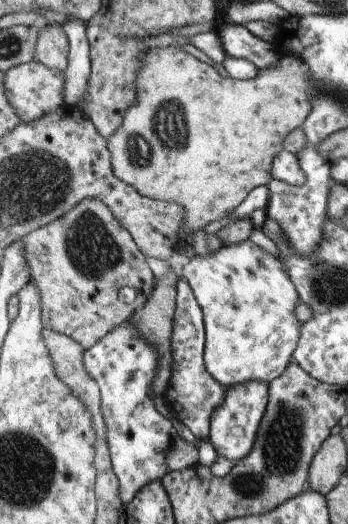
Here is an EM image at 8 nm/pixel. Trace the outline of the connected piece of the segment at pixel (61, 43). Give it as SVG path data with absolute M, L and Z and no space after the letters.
M53 21L37 30L32 60L48 66L48 69L63 71L68 61L68 40L62 26Z

